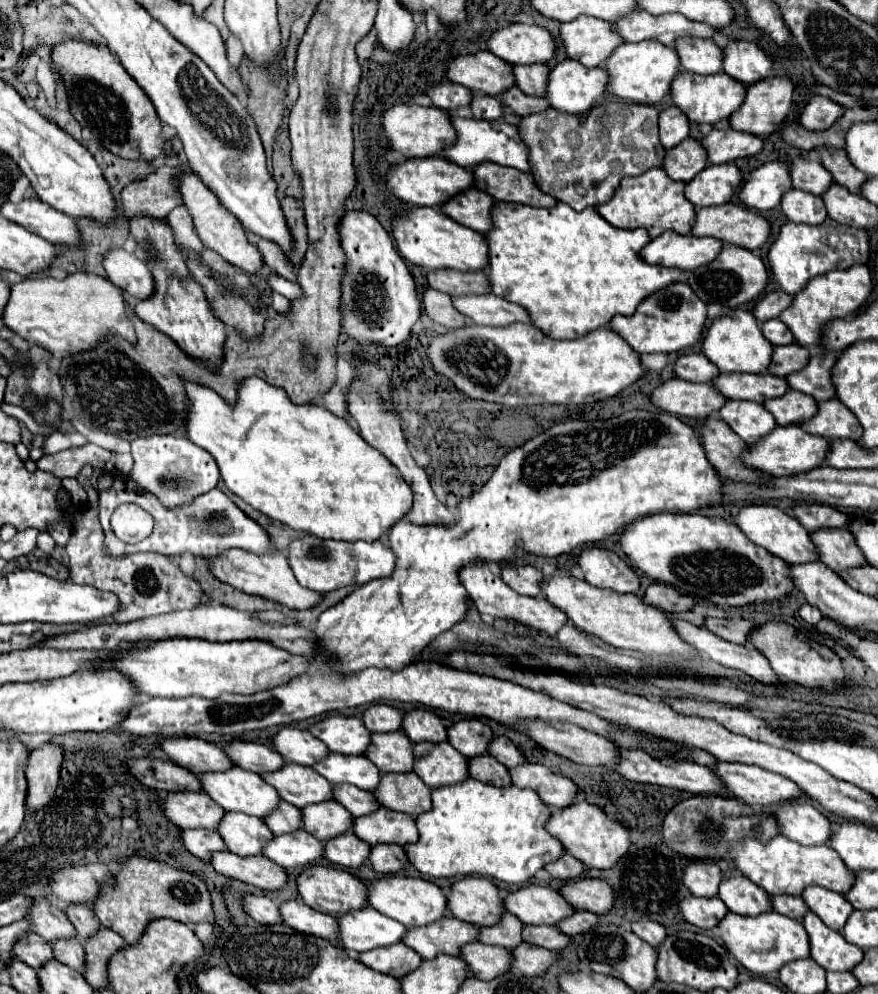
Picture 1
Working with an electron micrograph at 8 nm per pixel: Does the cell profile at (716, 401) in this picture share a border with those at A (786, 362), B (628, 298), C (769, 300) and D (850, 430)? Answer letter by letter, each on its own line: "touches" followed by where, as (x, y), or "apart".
A: apart
B: apart
C: apart
D: apart

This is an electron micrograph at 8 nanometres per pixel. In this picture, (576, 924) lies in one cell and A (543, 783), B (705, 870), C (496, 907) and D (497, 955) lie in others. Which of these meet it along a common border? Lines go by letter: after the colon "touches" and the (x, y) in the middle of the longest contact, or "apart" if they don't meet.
A: apart
B: apart
C: apart
D: apart

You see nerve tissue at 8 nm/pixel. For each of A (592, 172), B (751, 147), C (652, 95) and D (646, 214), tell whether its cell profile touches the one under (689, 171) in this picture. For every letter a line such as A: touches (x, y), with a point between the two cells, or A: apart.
A: touches (663, 158)
B: touches (704, 150)
C: apart
D: touches (671, 177)

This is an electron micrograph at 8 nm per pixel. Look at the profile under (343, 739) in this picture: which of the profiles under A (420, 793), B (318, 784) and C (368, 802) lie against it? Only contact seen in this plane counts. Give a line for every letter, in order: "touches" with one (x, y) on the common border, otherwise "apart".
A: apart
B: apart
C: apart

